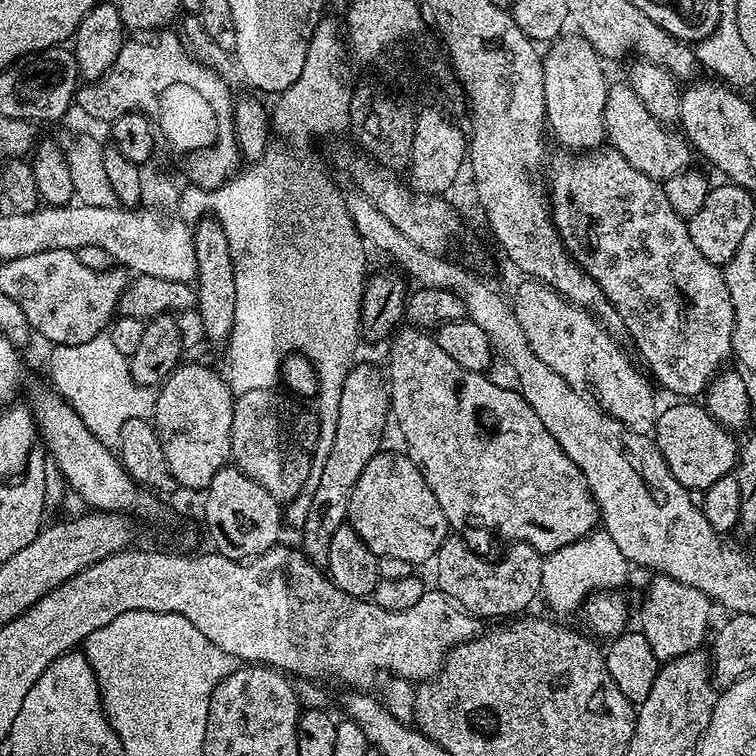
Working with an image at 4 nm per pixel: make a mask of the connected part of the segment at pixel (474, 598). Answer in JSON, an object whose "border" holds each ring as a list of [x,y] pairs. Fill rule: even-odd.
{"border":[[[447,538],[436,552],[435,587],[469,616],[516,618],[523,613],[520,612],[523,608],[531,606],[532,599],[540,596],[544,556],[538,550],[534,550],[534,546],[512,542],[505,547],[508,549],[505,550],[501,560],[483,560],[478,553],[471,552],[460,540],[463,539]]]}

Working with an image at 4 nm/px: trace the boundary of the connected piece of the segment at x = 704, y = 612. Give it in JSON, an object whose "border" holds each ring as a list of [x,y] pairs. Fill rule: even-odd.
{"border":[[[653,575],[646,588],[640,608],[640,631],[650,642],[657,661],[663,662],[699,649],[710,620],[712,601],[696,587],[686,586],[676,579]]]}

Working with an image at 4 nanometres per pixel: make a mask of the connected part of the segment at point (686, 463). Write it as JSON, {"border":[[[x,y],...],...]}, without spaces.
{"border":[[[672,402],[656,418],[654,443],[670,474],[687,490],[705,490],[736,467],[738,440],[712,417],[703,403]]]}

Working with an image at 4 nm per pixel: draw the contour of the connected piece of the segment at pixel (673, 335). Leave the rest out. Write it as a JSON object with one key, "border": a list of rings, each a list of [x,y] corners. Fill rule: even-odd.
{"border":[[[596,146],[580,155],[584,154],[585,156],[578,157],[569,168],[560,168],[556,172],[556,204],[554,200],[556,233],[559,234],[565,250],[576,261],[576,265],[586,274],[590,274],[590,278],[594,278],[594,282],[598,282],[598,286],[602,286],[602,294],[606,294],[606,298],[614,306],[614,310],[618,310],[618,314],[624,319],[624,332],[632,335],[632,340],[636,343],[641,358],[648,363],[647,371],[650,373],[651,379],[657,385],[660,383],[666,391],[673,392],[676,395],[673,397],[699,397],[707,389],[709,380],[720,366],[716,364],[722,363],[727,356],[733,355],[732,330],[735,322],[730,302],[730,290],[724,281],[723,271],[717,265],[709,262],[702,254],[698,254],[698,246],[694,246],[694,242],[690,238],[685,217],[679,216],[674,210],[674,206],[670,206],[670,202],[666,202],[666,194],[661,181],[651,180],[646,174],[642,174],[642,170],[634,170],[630,166],[630,162],[626,162],[626,158],[622,158],[622,154],[618,154],[618,150],[611,146]]]}

